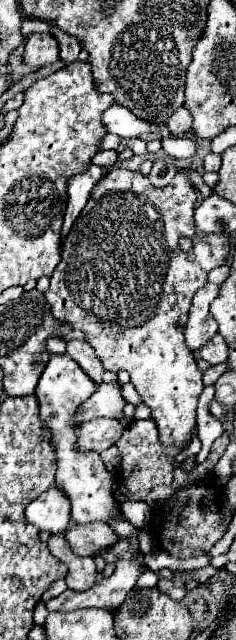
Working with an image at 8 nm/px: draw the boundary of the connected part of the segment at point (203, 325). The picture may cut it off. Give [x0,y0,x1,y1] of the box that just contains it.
[184,284,220,350]

